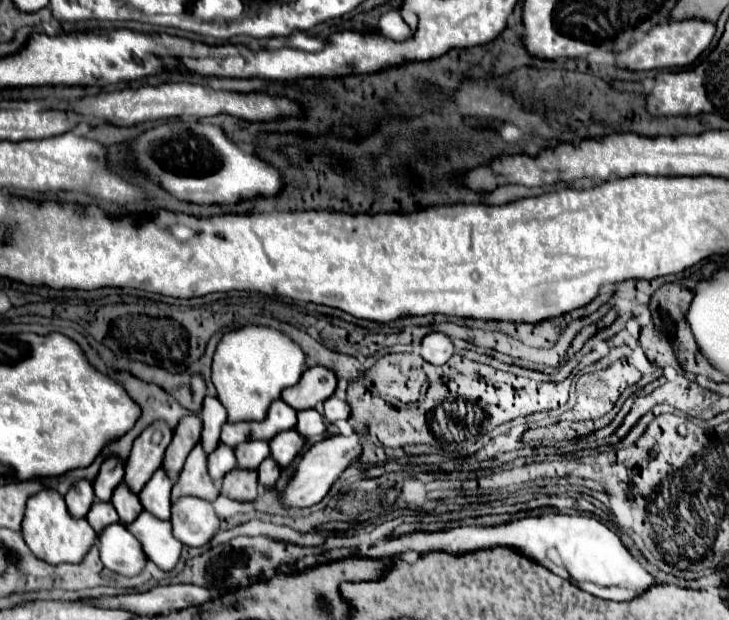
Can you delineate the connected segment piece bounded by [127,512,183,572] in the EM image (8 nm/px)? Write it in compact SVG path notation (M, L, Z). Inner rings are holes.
M141 512L139 518L135 522L131 522L131 526L127 526L127 530L131 530L131 534L135 534L143 542L143 548L147 550L147 558L151 562L155 562L161 570L169 572L169 570L175 568L175 564L179 562L183 544L173 536L173 526L171 526L169 520L157 520L155 516L151 516L147 512Z

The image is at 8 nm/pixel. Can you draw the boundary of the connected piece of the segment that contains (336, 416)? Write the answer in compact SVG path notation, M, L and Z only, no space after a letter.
M333 396L323 402L323 418L325 418L325 422L333 424L333 422L343 420L343 418L347 418L347 416L349 416L349 406L347 406L347 402L343 402L343 400L339 400L339 398L333 398Z

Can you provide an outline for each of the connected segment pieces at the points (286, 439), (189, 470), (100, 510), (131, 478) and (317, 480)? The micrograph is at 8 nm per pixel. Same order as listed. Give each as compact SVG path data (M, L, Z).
M285 430L285 432L279 432L271 442L269 442L269 448L271 448L271 458L279 464L279 468L287 468L295 456L299 454L299 450L303 448L305 444L305 438L299 436L295 430Z
M197 444L187 456L183 472L171 490L171 502L177 502L183 496L197 496L197 498L213 502L219 496L217 486L207 474L205 462L207 462L207 456L203 454L201 444Z
M93 502L85 520L91 524L95 534L99 536L109 524L119 522L119 516L115 514L115 508L111 506L111 502Z
M153 422L133 442L133 450L127 458L123 478L123 482L131 488L133 494L139 494L139 490L149 482L153 472L161 466L163 452L171 442L171 436L173 432L165 422Z
M335 434L329 436L317 444L313 444L305 456L301 458L301 462L295 468L295 476L289 482L289 486L283 492L283 504L293 506L293 508L303 508L303 506L313 506L317 502L321 502L327 492L331 490L333 482L341 476L341 472L361 454L361 438L359 434L351 434L351 436L343 436L343 434Z

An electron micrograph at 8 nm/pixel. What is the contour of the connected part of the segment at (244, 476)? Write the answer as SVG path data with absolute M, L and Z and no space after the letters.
M231 470L221 484L221 494L237 502L253 502L257 498L257 474L249 470Z

